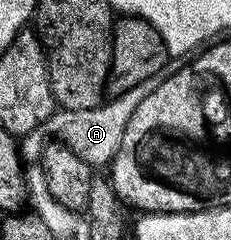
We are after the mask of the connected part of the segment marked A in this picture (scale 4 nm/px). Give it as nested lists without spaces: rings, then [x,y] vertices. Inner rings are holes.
[[[208,38],[203,40],[201,44],[195,44],[195,48],[191,48],[190,51],[184,54],[171,56],[168,64],[164,65],[159,72],[155,72],[155,76],[148,77],[142,83],[135,84],[134,88],[129,88],[127,92],[116,95],[95,108],[79,108],[78,110],[54,109],[52,116],[45,121],[43,129],[33,130],[20,139],[19,149],[22,159],[26,163],[36,163],[40,159],[47,145],[47,137],[45,138],[44,134],[47,132],[50,134],[48,136],[50,139],[65,143],[89,166],[94,168],[102,166],[103,168],[110,165],[113,158],[118,154],[120,144],[123,142],[123,133],[126,132],[127,123],[131,120],[131,115],[138,108],[139,104],[147,96],[151,96],[156,88],[159,88],[159,85],[167,80],[168,76],[176,74],[180,69],[185,68],[187,64],[191,64],[192,60],[197,60],[204,51],[209,51],[213,44],[214,39]]]

